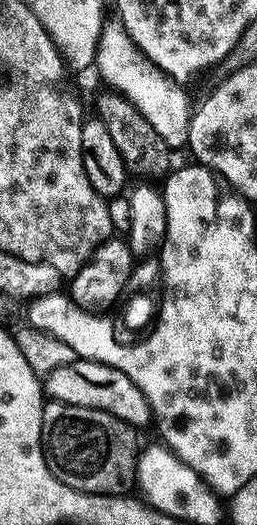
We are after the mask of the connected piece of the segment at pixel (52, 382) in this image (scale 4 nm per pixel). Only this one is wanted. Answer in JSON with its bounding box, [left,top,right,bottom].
[44,358,152,429]

